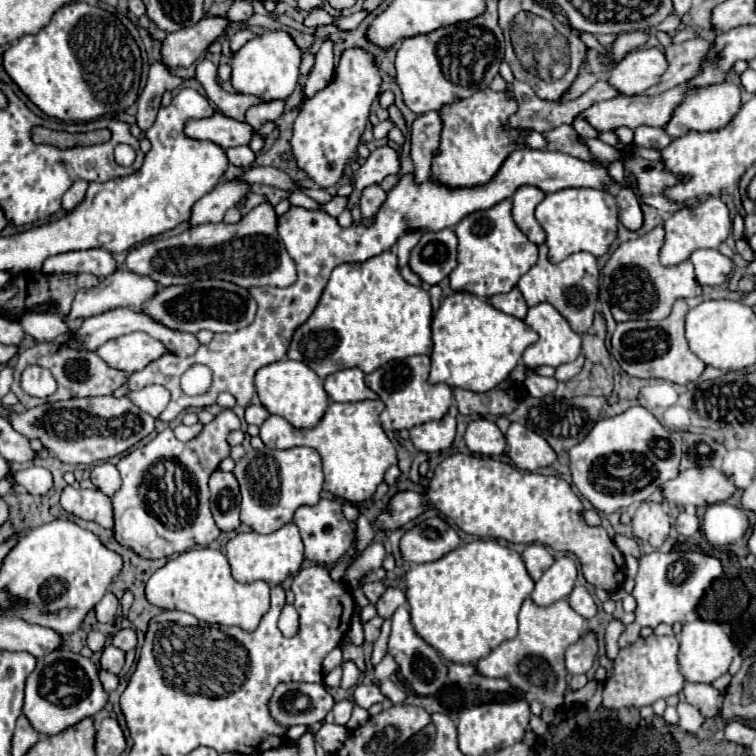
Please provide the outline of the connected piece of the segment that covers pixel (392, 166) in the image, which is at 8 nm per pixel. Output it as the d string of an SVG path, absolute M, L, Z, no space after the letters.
M392 146L376 148L366 162L360 166L360 170L354 176L354 186L364 190L372 184L380 184L386 176L400 172L400 158L398 152Z

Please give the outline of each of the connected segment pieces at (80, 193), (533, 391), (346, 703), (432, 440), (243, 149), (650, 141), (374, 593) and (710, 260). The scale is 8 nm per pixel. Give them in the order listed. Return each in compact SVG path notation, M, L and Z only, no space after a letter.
M76 180L76 182L72 184L72 188L64 194L64 204L62 204L64 210L76 208L76 206L82 202L82 198L84 198L86 188L88 188L88 182L86 182L86 180Z
M526 368L526 378L524 378L524 386L526 390L530 392L530 396L536 396L536 398L542 398L546 394L552 394L556 390L556 384L558 380L552 378L546 378L546 376L540 376L534 372L534 368Z
M338 700L338 702L334 702L334 706L328 712L326 720L328 722L334 722L334 724L348 724L350 714L352 714L352 708L354 708L354 704L350 700Z
M446 414L442 420L432 420L410 430L410 440L416 450L440 452L450 448L456 434L456 418Z
M238 146L238 148L228 148L226 156L230 160L230 164L240 166L240 168L250 168L254 164L256 154L248 148L248 146Z
M638 126L634 130L634 144L642 148L652 148L652 150L662 150L666 148L672 138L666 134L664 128L652 128L652 126Z
M368 582L368 584L364 584L364 588L362 588L362 592L366 594L366 598L368 598L372 604L376 604L376 600L382 596L384 590L386 590L386 586L384 586L382 582Z
M696 250L690 256L690 262L696 268L696 280L702 286L720 286L726 282L734 264L728 256L718 250Z

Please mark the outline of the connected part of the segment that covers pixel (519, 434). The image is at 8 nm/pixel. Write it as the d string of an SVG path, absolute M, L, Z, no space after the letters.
M518 422L510 424L506 432L506 442L508 456L520 470L536 472L556 462L556 452L550 448L550 444Z

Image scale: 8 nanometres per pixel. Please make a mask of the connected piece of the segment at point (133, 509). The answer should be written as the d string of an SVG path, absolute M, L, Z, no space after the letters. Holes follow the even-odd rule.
M238 416L214 418L194 440L188 442L180 442L174 434L168 434L166 428L144 448L136 448L128 456L122 456L118 462L122 486L112 498L116 540L144 558L166 558L170 554L186 552L196 544L212 544L220 536L220 528L214 524L210 512L208 478L218 464L230 456L230 444L226 438L230 432L238 430L238 426ZM158 464L172 466L168 478L164 478L172 488L150 488L158 484L158 476L154 474Z

